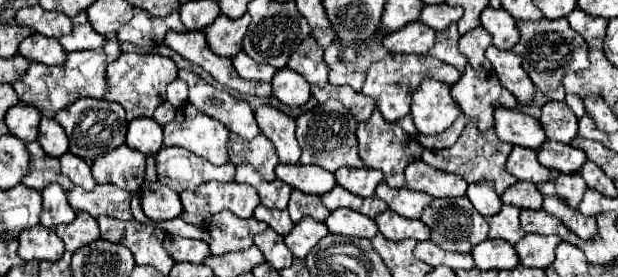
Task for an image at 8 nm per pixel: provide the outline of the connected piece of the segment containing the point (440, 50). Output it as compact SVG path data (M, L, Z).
M452 22L446 30L440 30L436 32L436 44L434 48L430 50L430 56L438 58L440 62L446 62L446 64L452 64L458 72L464 70L464 66L468 64L468 60L458 52L458 28L456 24Z

